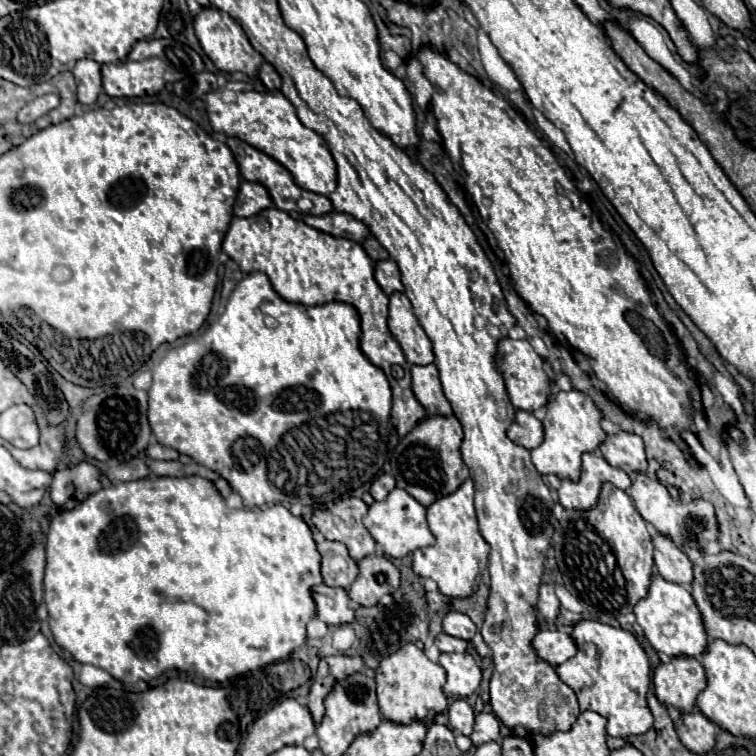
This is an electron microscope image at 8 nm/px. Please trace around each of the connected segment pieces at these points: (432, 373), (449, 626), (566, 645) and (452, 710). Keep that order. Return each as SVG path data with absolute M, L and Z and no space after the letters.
M434 364L412 366L412 390L428 414L452 414Z
M448 612L442 620L442 628L446 634L456 636L456 638L464 638L464 640L472 640L476 626L472 626L472 620L466 614L460 612Z
M540 630L534 640L532 648L538 660L544 660L552 666L558 666L576 654L576 644L572 642L568 632L562 630Z
M454 700L448 706L448 722L454 730L462 732L464 736L472 734L474 728L474 712L466 700Z

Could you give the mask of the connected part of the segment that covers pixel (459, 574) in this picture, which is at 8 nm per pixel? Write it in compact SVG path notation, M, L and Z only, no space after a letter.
M472 478L464 480L452 494L438 498L426 508L430 532L436 542L426 548L418 548L412 554L412 568L422 578L432 578L440 592L446 596L466 598L482 582L486 560L490 554L488 542L482 538L474 512L474 488Z

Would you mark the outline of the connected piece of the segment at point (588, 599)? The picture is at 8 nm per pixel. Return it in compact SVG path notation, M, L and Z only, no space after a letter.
M610 482L602 484L598 504L590 510L564 510L562 518L558 520L558 526L552 534L552 548L554 548L554 558L560 568L562 580L566 590L578 598L578 602L586 608L588 614L592 616L618 616L618 614L628 614L634 610L636 602L644 598L648 590L648 582L652 576L652 536L638 514L632 498L616 488Z

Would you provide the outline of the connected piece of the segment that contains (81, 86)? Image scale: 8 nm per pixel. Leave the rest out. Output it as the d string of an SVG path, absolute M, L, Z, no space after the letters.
M78 60L72 74L78 84L78 100L82 104L94 104L102 92L100 64L94 60Z

